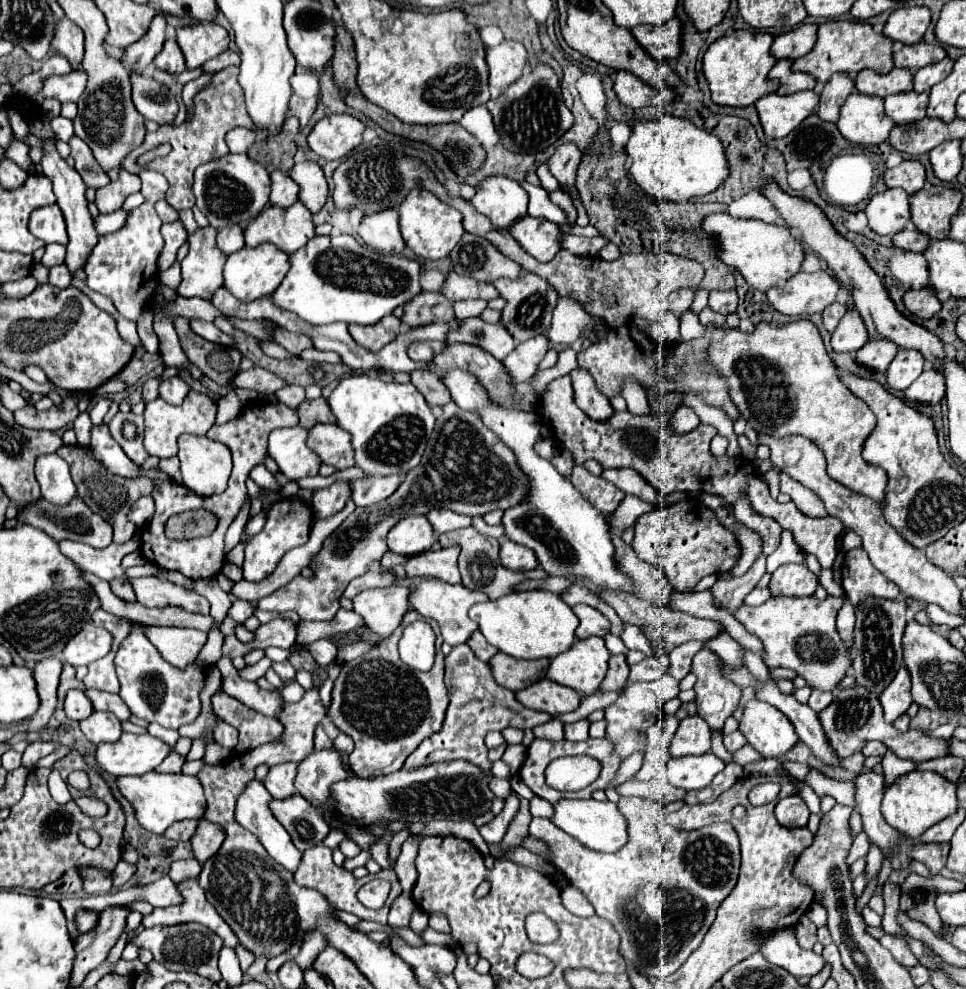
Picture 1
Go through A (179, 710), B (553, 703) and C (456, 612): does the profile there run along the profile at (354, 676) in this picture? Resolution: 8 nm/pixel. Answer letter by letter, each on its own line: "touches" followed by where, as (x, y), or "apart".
A: apart
B: apart
C: touches (416, 610)

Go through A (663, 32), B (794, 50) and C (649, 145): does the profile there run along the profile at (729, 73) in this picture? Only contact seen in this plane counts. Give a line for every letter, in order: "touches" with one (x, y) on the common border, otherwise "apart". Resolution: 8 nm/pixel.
A: apart
B: touches (770, 50)
C: apart

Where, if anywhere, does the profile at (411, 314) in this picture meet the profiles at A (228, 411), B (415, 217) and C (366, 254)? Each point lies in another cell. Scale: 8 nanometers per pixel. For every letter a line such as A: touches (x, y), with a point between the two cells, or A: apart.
A: apart
B: apart
C: touches (411, 298)

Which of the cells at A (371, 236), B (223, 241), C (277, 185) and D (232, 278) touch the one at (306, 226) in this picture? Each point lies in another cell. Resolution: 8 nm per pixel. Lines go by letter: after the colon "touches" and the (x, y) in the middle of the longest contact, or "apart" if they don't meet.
A: apart
B: touches (243, 236)
C: touches (283, 207)
D: touches (268, 242)

